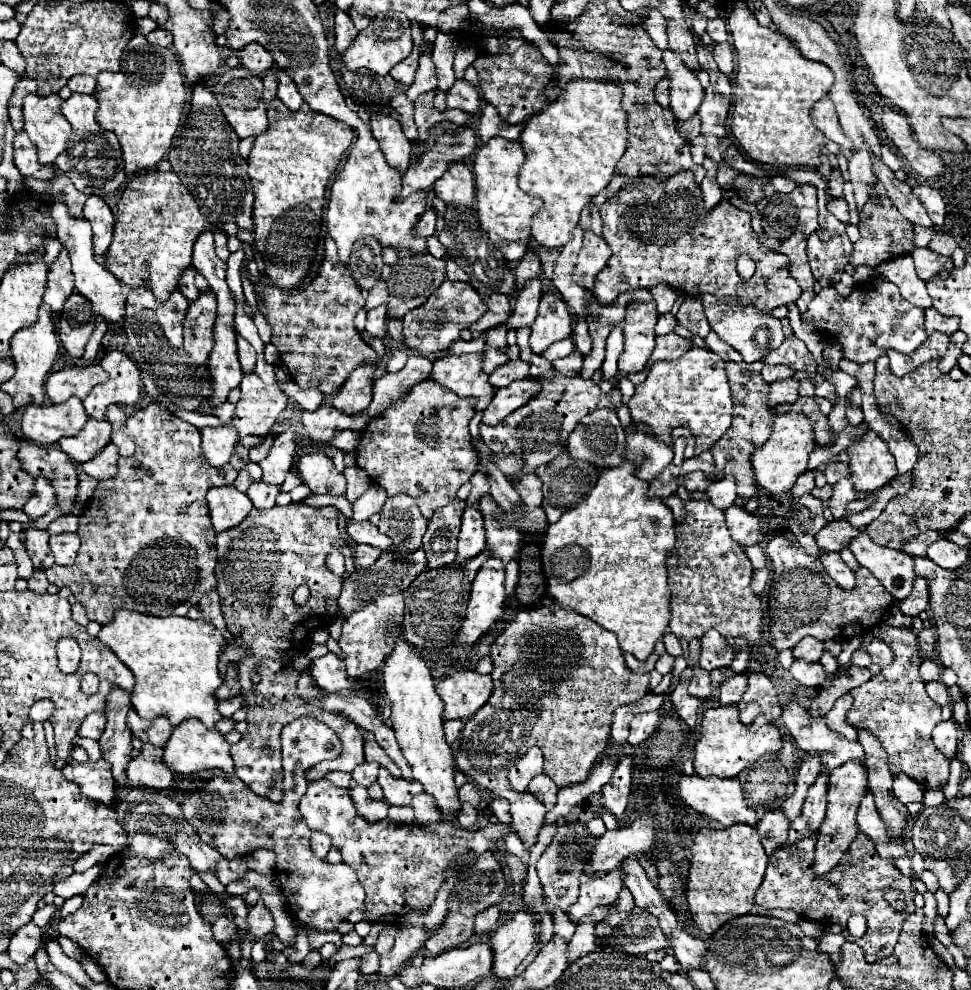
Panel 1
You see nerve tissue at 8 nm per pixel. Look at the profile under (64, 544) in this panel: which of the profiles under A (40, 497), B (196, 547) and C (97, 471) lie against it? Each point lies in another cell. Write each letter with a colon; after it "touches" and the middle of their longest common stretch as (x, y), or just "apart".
A: apart
B: touches (76, 555)
C: apart

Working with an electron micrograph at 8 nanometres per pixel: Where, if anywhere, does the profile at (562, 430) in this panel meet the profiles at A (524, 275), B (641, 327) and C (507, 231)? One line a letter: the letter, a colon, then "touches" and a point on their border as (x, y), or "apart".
A: apart
B: apart
C: apart

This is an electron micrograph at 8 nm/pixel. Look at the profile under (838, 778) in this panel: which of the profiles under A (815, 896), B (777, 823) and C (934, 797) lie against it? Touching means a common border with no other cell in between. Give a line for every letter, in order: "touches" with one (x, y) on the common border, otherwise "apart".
A: touches (836, 863)
B: apart
C: apart

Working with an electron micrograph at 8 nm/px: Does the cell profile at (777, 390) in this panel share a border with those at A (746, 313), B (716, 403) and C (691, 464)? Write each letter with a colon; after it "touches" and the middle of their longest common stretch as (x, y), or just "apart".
A: apart
B: apart
C: apart

